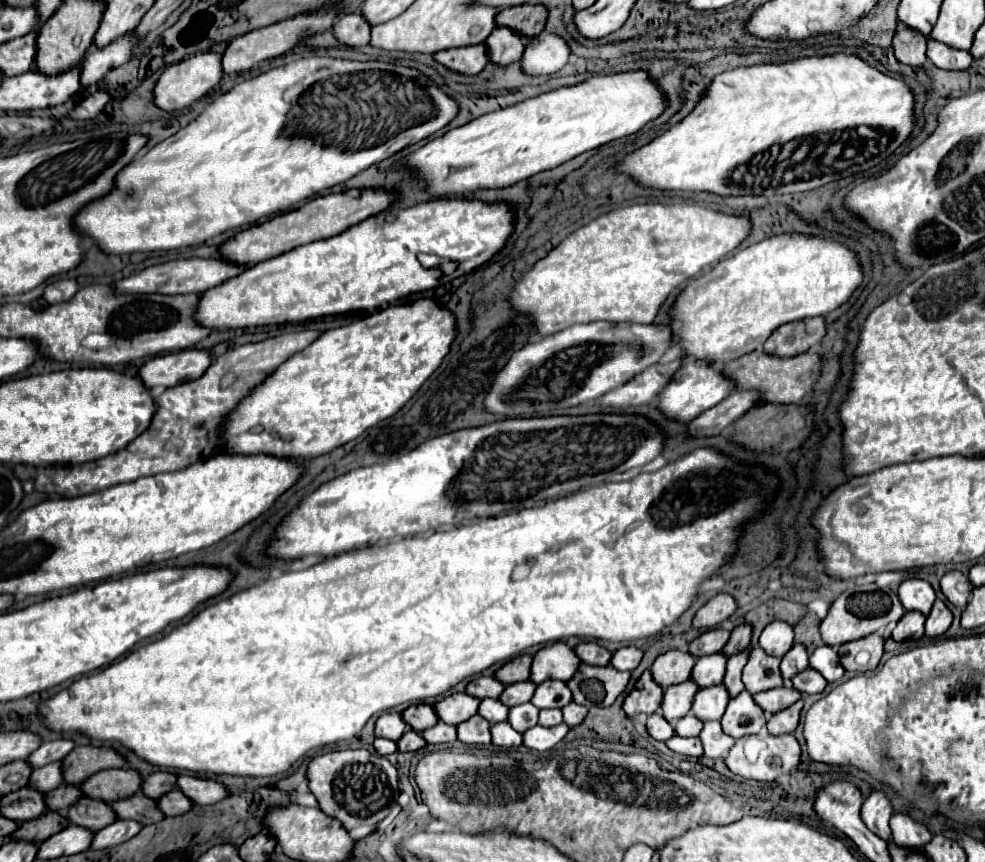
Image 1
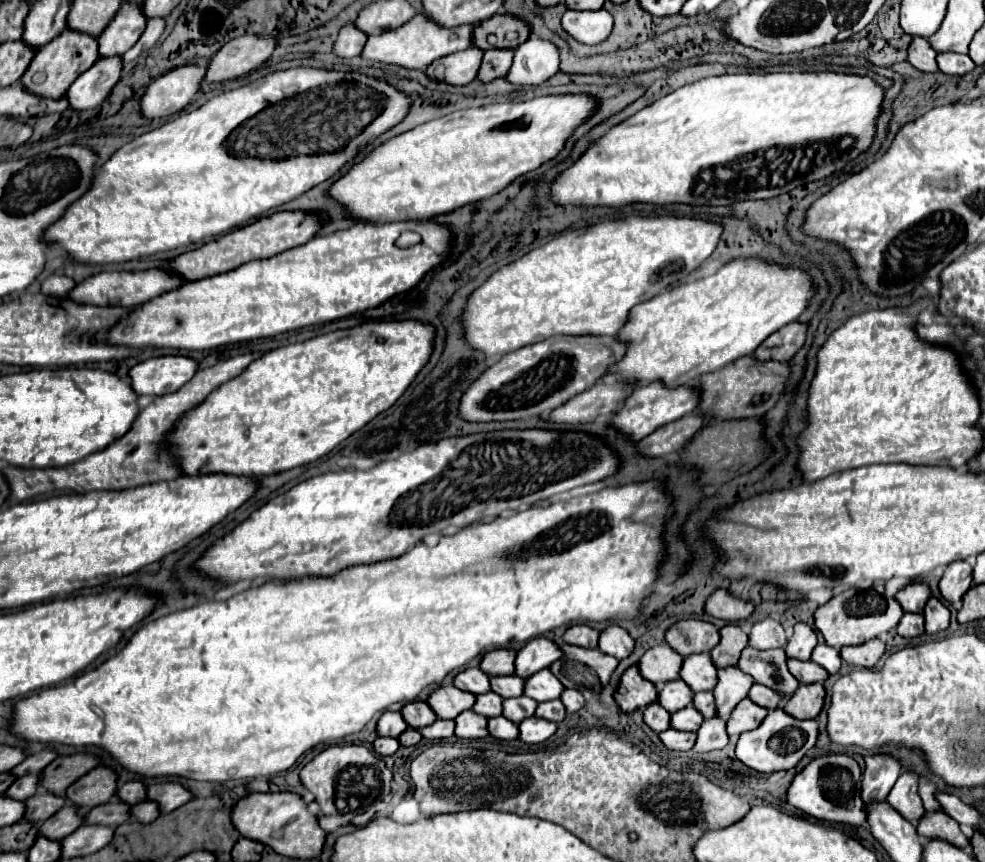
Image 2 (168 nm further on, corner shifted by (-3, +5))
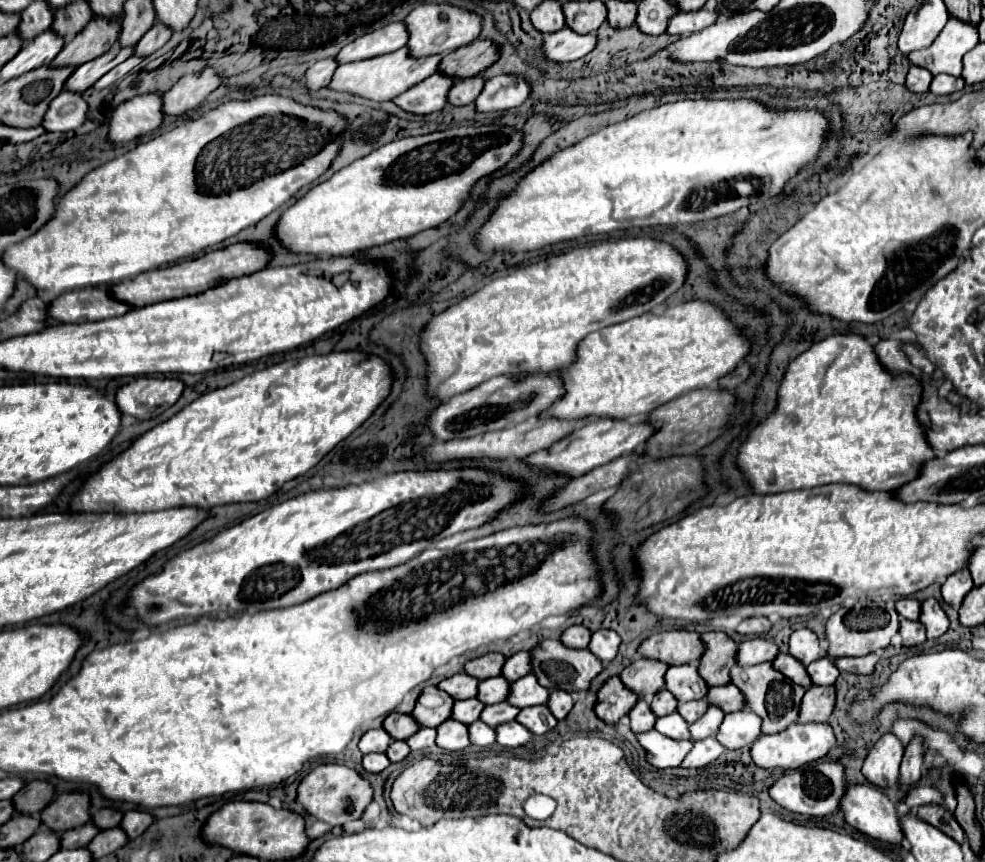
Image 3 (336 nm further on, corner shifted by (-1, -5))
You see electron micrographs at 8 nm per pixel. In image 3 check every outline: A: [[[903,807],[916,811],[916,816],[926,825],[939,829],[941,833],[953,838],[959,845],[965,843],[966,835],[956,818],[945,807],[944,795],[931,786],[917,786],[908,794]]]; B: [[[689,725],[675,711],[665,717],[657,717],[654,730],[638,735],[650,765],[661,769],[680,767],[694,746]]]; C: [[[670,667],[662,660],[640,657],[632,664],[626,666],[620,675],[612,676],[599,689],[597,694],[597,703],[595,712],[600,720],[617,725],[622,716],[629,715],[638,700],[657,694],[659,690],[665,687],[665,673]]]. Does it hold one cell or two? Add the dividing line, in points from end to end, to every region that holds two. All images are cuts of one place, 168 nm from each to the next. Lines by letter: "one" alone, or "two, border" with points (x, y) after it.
A: two, border (944, 807), (936, 804), (920, 805), (915, 810)
B: two, border (654, 730), (656, 729), (673, 739), (691, 741)
C: two, border (619, 675), (618, 677), (640, 698)

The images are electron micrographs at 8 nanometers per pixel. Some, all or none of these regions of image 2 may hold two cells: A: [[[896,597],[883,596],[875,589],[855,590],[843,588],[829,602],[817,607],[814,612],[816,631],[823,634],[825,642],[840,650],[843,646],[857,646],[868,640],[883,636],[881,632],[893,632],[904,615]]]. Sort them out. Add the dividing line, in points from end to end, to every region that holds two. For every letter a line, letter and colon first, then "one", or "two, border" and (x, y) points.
A: one

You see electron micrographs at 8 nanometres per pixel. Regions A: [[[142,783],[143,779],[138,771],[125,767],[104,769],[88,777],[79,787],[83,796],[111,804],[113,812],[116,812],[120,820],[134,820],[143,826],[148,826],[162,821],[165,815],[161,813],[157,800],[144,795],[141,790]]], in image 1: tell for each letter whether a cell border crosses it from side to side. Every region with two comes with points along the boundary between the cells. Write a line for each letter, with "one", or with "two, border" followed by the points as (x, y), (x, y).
A: two, border (140, 790), (125, 797), (110, 803)

